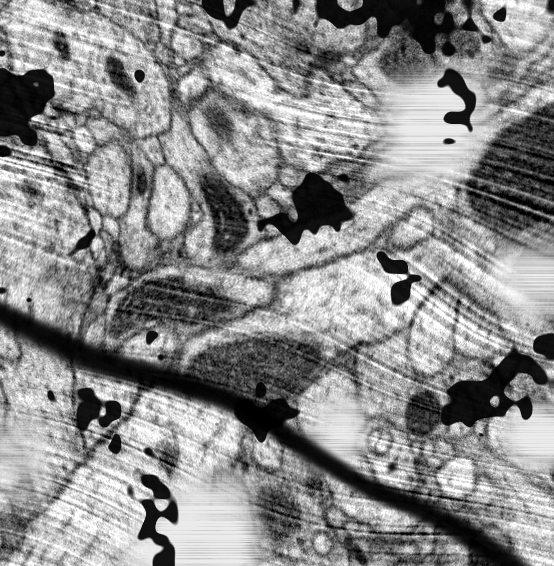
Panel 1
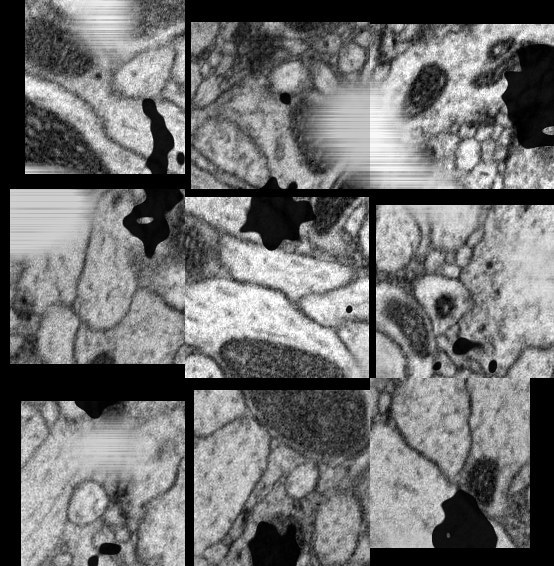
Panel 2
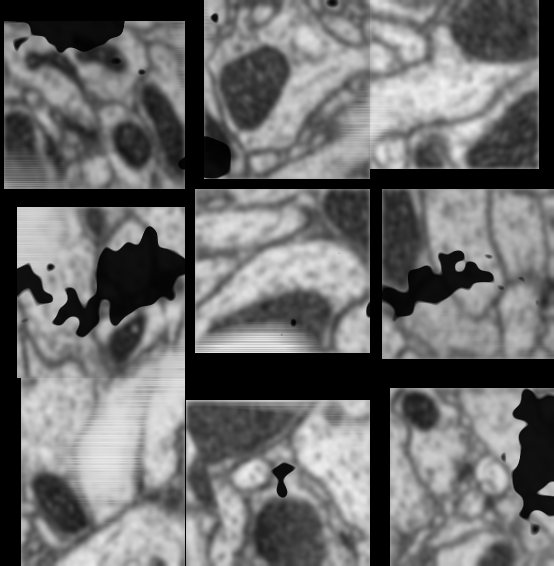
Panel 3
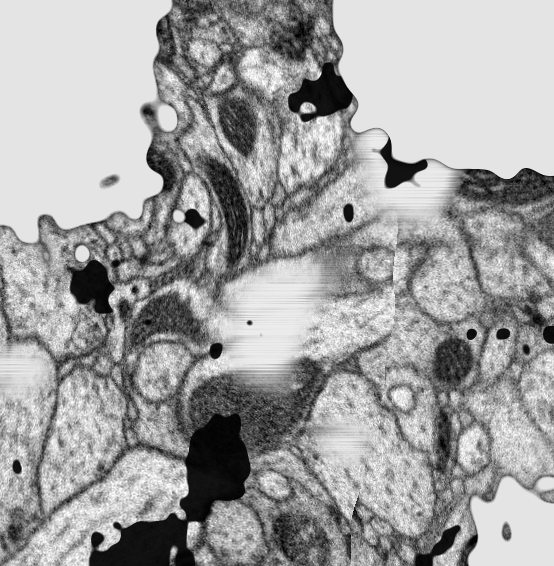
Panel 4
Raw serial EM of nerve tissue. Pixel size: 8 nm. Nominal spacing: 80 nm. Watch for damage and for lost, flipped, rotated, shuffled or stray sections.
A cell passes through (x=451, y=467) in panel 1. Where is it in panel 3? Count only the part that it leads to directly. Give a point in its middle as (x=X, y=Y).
(x=493, y=478)

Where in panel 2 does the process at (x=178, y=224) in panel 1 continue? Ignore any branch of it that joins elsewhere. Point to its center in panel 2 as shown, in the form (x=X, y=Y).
(x=395, y=237)

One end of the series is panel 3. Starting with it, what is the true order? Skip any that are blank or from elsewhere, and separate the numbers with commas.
3, 2, 4, 1

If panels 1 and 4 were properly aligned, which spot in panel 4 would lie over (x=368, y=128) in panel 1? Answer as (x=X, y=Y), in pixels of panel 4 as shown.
(x=330, y=142)

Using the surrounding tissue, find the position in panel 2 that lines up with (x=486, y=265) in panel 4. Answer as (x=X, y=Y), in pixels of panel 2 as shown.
(x=72, y=276)

